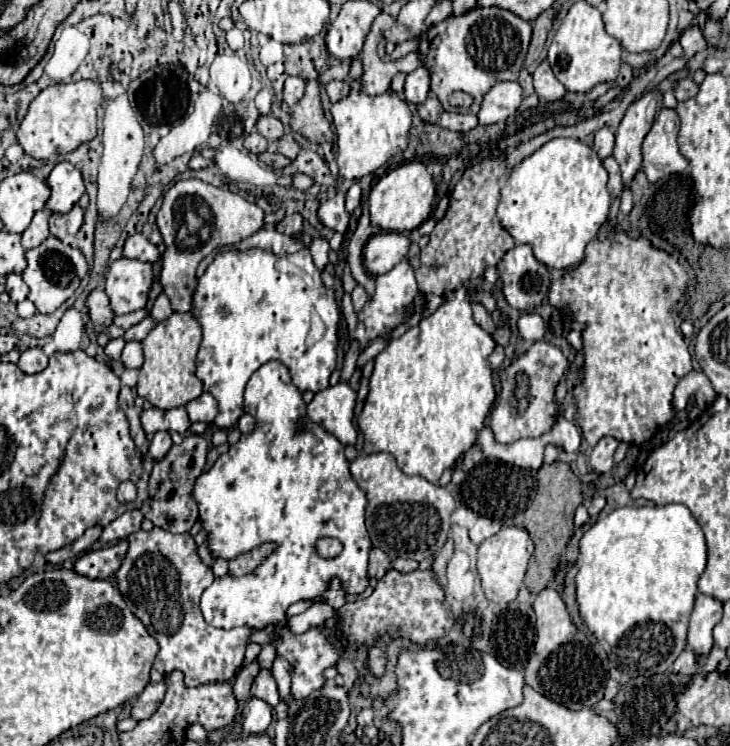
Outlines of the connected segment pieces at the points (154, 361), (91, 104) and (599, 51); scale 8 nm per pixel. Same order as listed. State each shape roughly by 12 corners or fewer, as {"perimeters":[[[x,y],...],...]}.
{"perimeters":[[[173,313],[143,341],[137,393],[157,409],[203,393],[201,327]],[[97,81],[45,87],[17,131],[49,159],[97,135]],[[587,1],[571,5],[547,59],[567,91],[613,81],[621,41]]]}

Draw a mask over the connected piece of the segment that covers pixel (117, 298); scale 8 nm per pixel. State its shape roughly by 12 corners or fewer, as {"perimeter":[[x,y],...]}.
{"perimeter":[[127,257],[107,269],[105,291],[113,313],[143,309],[151,263]]}

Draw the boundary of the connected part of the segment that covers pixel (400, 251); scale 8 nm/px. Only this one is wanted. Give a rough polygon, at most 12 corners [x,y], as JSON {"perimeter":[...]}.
{"perimeter":[[377,233],[365,245],[371,275],[391,271],[409,251],[405,233]]}

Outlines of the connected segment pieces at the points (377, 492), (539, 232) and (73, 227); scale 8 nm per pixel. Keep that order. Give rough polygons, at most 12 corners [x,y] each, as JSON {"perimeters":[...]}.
{"perimeters":[[[389,453],[353,459],[373,547],[423,561],[455,499]],[[557,137],[513,167],[497,219],[551,269],[609,217],[607,171]],[[75,205],[65,215],[53,215],[55,237],[75,235],[83,223],[83,209]]]}

